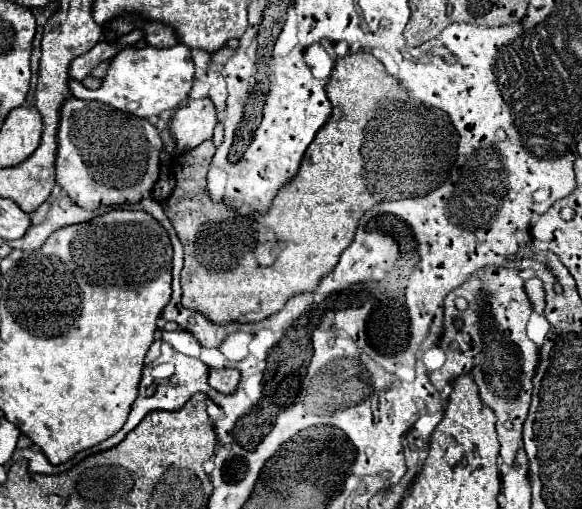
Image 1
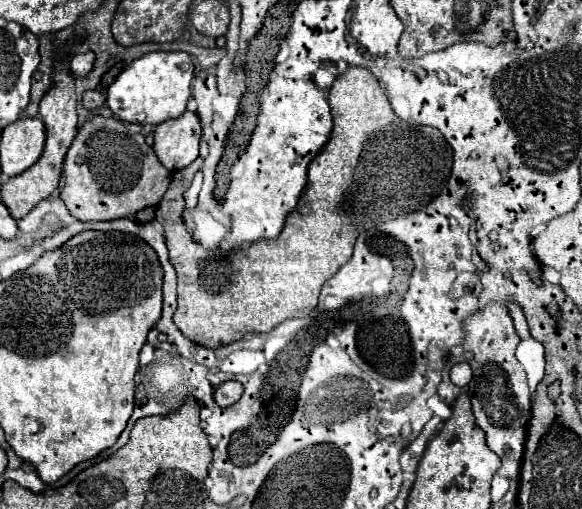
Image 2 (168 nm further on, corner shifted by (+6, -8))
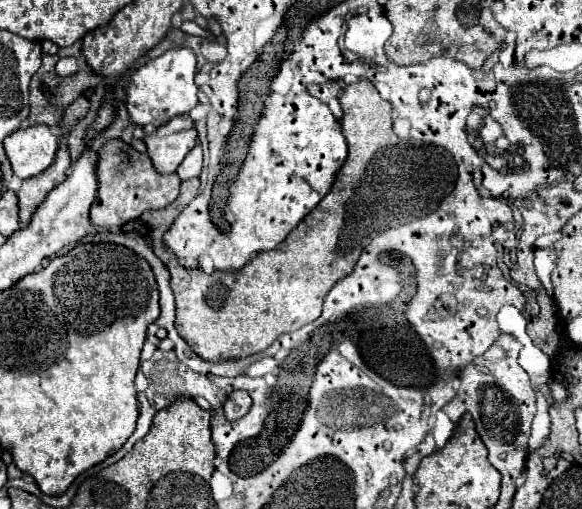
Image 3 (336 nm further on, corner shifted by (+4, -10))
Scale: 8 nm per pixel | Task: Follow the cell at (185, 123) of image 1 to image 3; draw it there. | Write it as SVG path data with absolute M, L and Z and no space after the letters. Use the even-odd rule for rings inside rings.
M188 114L176 116L144 138L154 168L160 174L176 172L184 156L196 146L198 132Z

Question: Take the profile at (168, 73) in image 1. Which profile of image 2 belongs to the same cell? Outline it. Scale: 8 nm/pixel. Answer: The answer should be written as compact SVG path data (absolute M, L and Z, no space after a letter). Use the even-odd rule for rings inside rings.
M168 50L168 52L150 52L132 62L116 82L108 88L106 104L118 120L138 122L138 124L160 124L168 118L178 118L184 114L186 104L192 96L190 82L194 78L194 64L190 54Z

